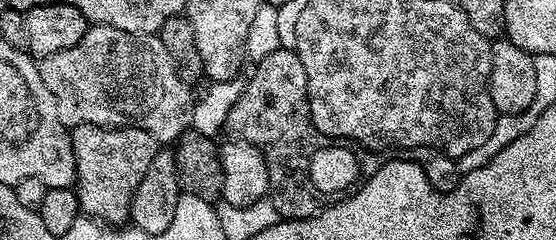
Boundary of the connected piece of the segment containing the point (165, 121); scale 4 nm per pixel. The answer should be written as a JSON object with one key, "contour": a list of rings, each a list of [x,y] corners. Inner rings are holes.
{"contour":[[[92,25],[68,50],[59,54],[40,57],[39,67],[43,86],[51,90],[55,98],[55,110],[59,110],[59,122],[72,130],[81,124],[94,124],[100,128],[138,128],[147,130],[162,145],[172,145],[181,135],[190,131],[193,122],[195,92],[175,70],[167,46],[160,35],[140,36],[127,34],[127,30],[115,30],[115,26]]]}

